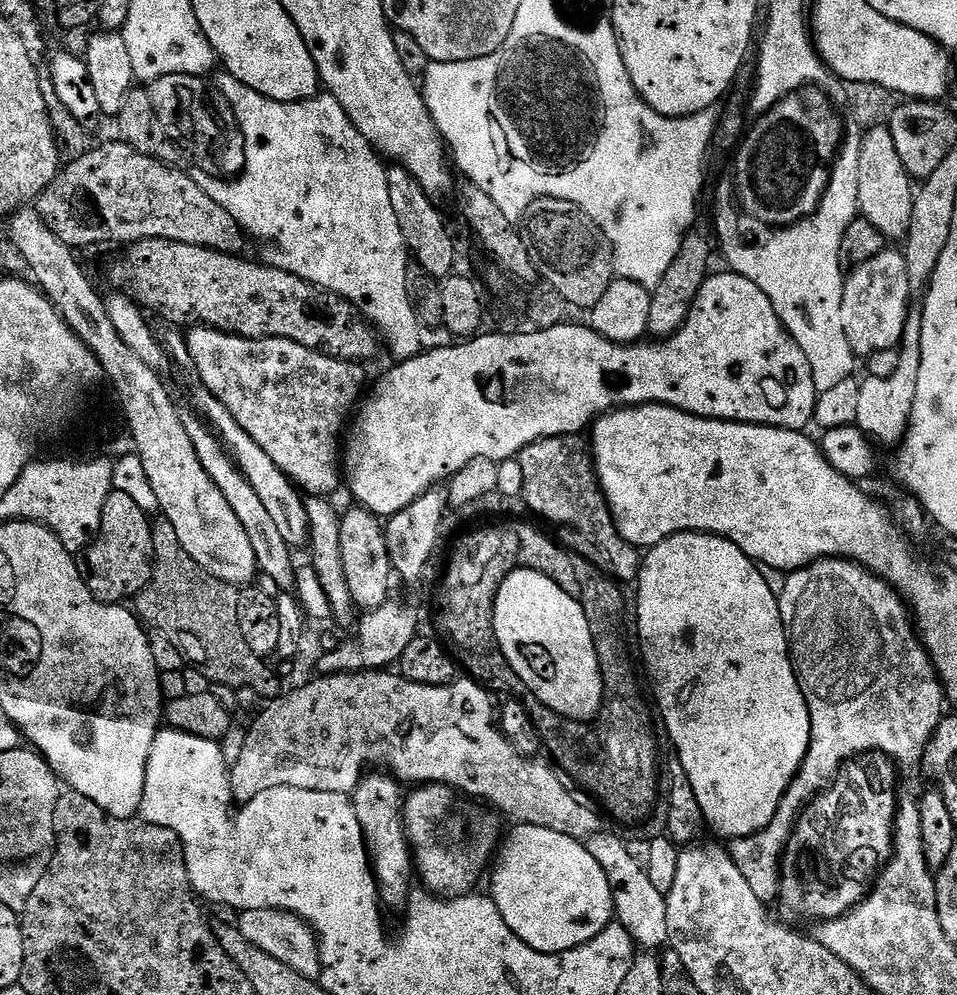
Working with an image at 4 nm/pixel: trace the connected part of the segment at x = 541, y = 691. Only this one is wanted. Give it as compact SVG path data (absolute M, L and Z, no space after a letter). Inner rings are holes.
M532 572L512 576L504 584L504 592L494 592L490 627L499 655L506 658L537 700L565 720L595 721L600 705L600 676L596 676L588 624L584 624L580 608L560 588L552 588L544 576L532 576Z

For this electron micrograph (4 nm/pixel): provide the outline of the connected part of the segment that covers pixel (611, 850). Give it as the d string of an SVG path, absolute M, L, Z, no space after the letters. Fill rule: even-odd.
M602 830L589 837L587 846L590 854L598 859L598 864L602 866L607 881L610 882L613 911L617 921L630 933L639 947L646 950L665 947L669 934L665 906L667 897L654 887L643 863L632 856L620 839Z

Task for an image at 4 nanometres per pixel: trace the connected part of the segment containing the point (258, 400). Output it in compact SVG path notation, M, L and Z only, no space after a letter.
M192 326L187 329L186 339L195 375L200 375L197 376L199 383L204 384L206 390L210 390L210 394L214 394L214 398L218 398L218 402L222 402L222 406L226 406L226 410L230 410L230 414L234 414L234 422L238 422L238 426L242 426L242 430L246 430L246 434L250 434L250 438L254 438L254 442L258 442L258 446L262 446L262 450L266 450L266 455L274 461L274 466L278 466L278 470L282 470L282 474L286 474L301 493L309 492L307 495L312 498L331 497L331 492L339 484L341 487L342 484L342 437L345 435L346 425L349 423L354 409L362 400L360 391L364 388L364 372L360 368L363 367L350 360L335 360L326 354L310 350L306 346L298 346L298 342L286 338L251 340L236 336L232 332L219 332L216 328Z

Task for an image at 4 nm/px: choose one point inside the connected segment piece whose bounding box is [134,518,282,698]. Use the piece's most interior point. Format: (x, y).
(198, 613)

